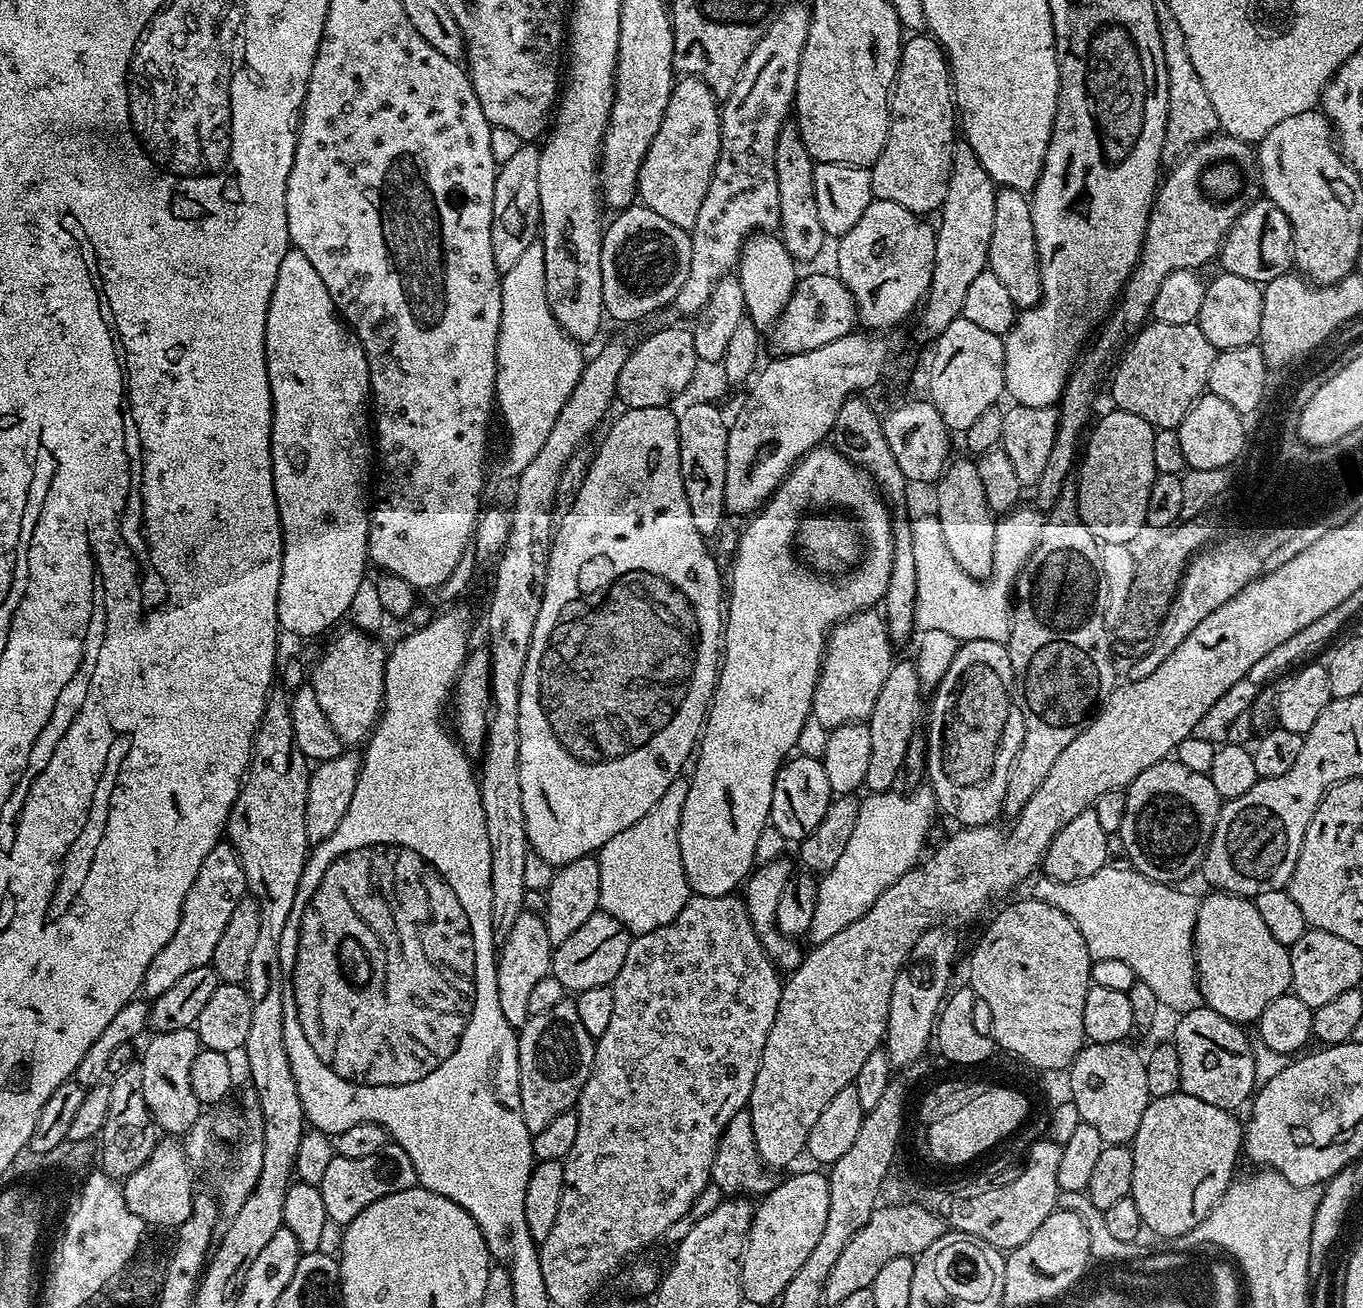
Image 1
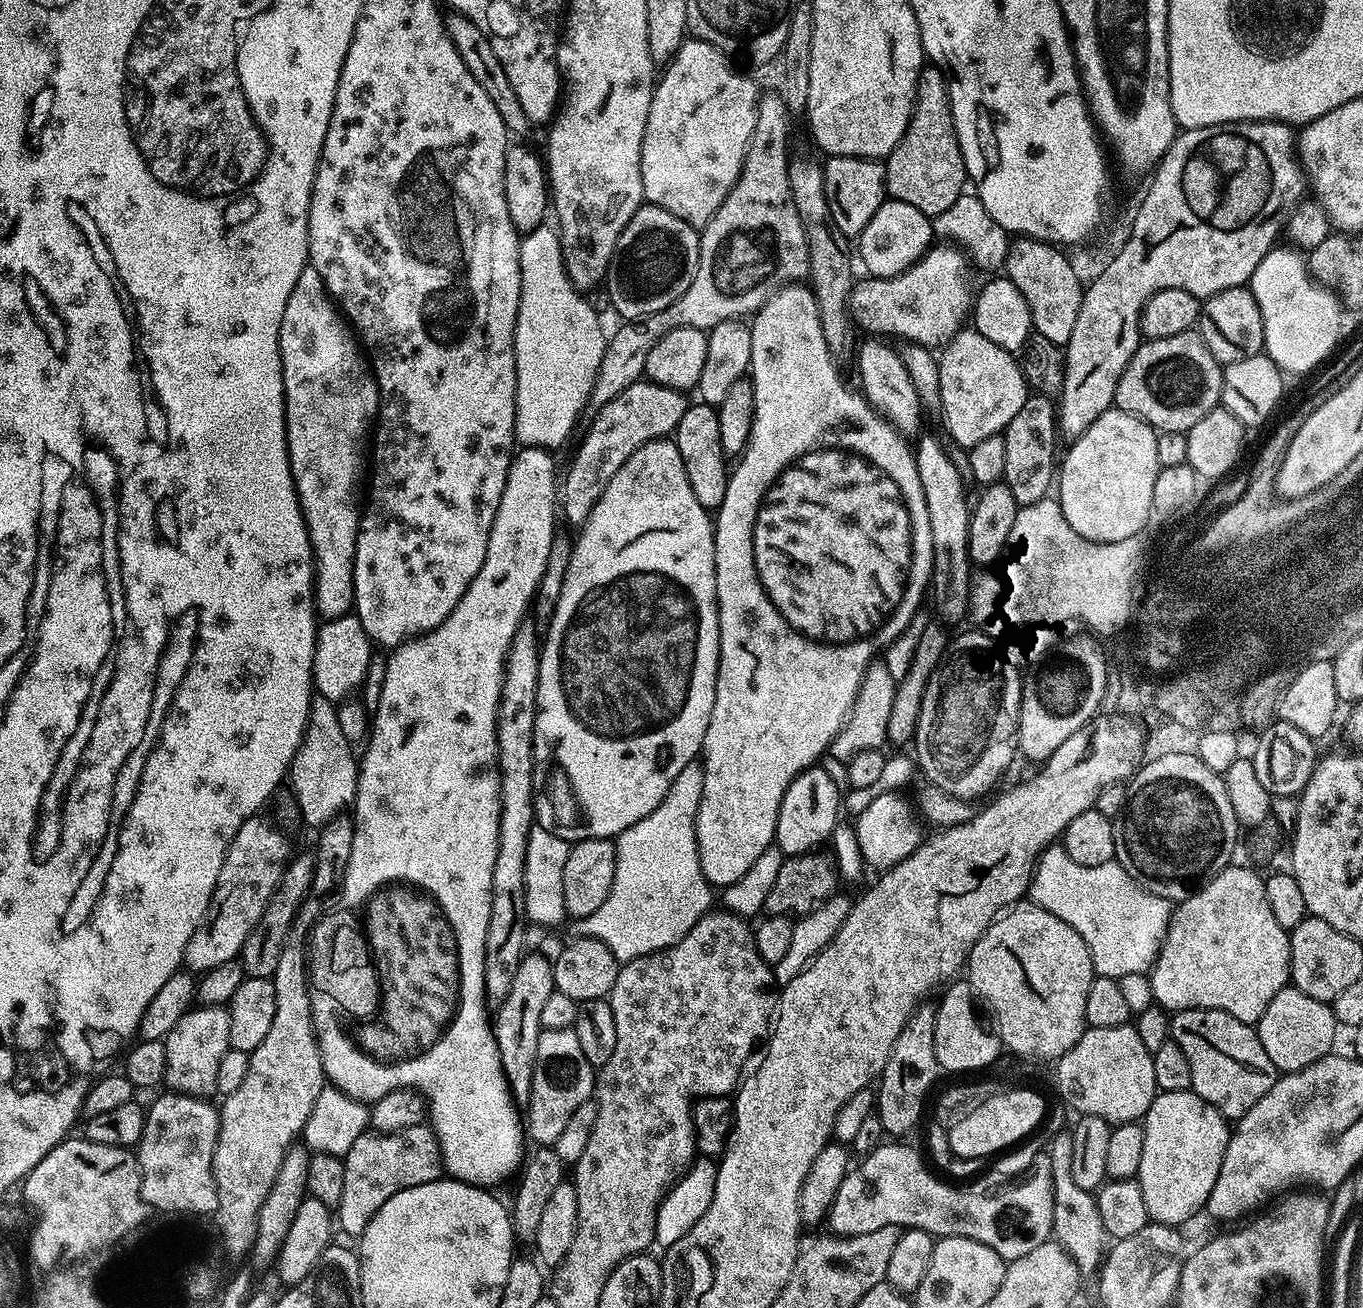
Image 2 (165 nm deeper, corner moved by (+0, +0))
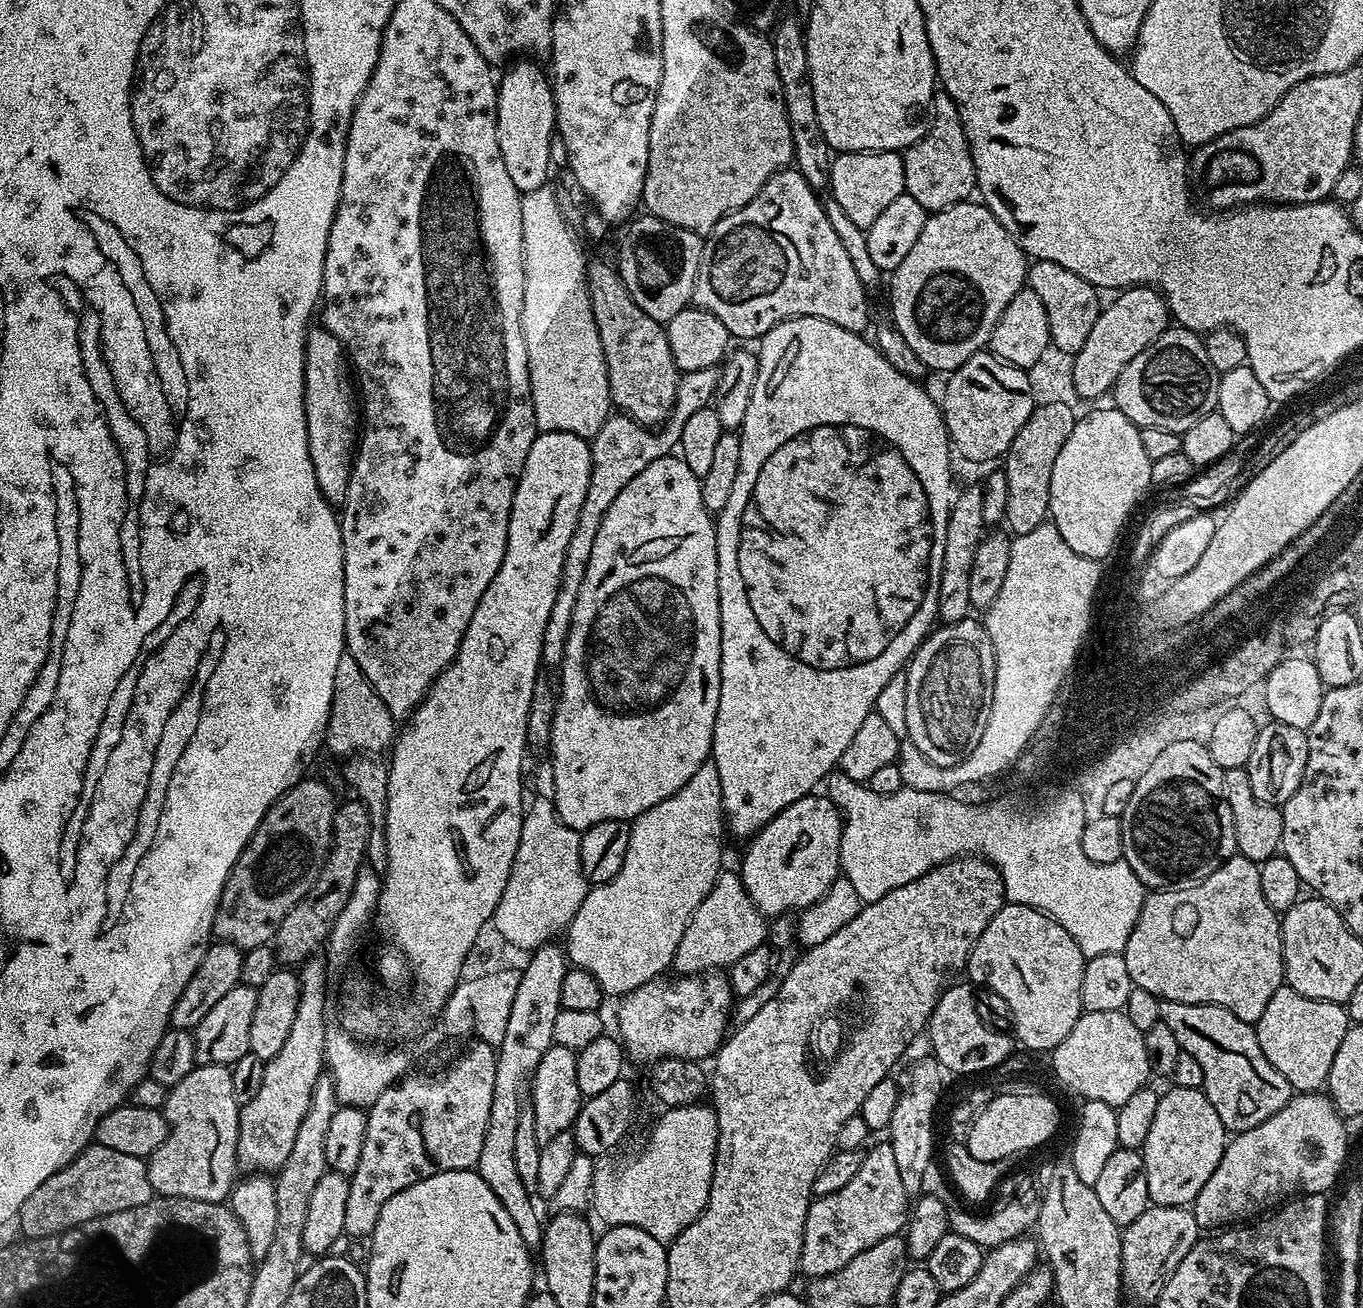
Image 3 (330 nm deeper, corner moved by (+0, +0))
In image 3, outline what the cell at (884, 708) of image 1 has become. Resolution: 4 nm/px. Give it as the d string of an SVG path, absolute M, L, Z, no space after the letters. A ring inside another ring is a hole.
M983 487L968 488L955 493L952 509L946 522L946 546L942 549L942 578L940 579L940 601L936 611L941 625L957 624L969 615L970 566L974 566L974 554L986 535L986 525L982 514Z

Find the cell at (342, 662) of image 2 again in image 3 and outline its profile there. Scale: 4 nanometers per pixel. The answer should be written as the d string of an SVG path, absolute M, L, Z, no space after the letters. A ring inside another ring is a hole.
M347 652L344 653L334 676L334 698L325 736L327 751L340 755L340 758L355 754L382 754L380 752L385 753L392 746L395 733L396 721L386 709L385 702L369 685L358 662Z

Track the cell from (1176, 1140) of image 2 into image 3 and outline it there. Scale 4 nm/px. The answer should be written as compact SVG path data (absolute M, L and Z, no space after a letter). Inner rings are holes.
M1175 1086L1169 1087L1169 1092L1167 1093L1166 1091L1161 1095L1160 1101L1158 1102L1158 1110L1154 1110L1154 1122L1153 1124L1150 1125L1150 1134L1146 1134L1146 1142L1144 1143L1143 1146L1143 1154L1144 1154L1144 1165L1146 1166L1146 1186L1148 1187L1148 1198L1149 1201L1153 1205L1158 1205L1158 1204L1165 1204L1166 1206L1188 1206L1191 1205L1192 1201L1195 1200L1196 1195L1202 1190L1202 1186L1206 1186L1206 1182L1210 1182L1210 1174L1214 1174L1214 1170L1218 1166L1218 1162L1222 1158L1222 1154L1224 1153L1225 1147L1226 1147L1226 1130L1222 1126L1222 1118L1218 1118L1218 1114L1214 1110L1214 1106L1210 1106L1210 1102L1206 1097L1204 1096L1203 1091L1201 1090L1186 1090L1185 1088L1177 1088Z

